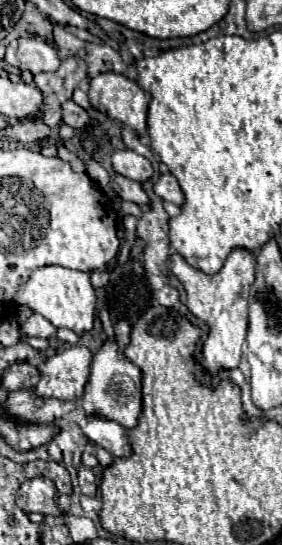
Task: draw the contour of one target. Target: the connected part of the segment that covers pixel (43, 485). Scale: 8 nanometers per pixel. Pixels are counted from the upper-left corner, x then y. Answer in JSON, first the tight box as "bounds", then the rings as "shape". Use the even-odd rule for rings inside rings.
{"bounds":[16,478,64,516],"shape":[[[34,478],[34,480],[28,480],[26,484],[22,484],[16,504],[28,514],[40,512],[40,514],[60,516],[60,514],[64,514],[64,510],[60,506],[56,506],[56,496],[58,496],[58,490],[56,490],[54,482],[50,484],[44,478]]]}

